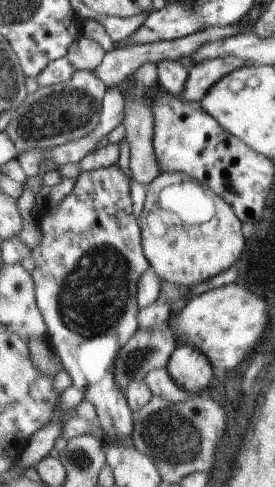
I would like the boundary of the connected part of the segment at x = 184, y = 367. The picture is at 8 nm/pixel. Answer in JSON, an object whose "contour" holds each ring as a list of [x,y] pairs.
{"contour":[[[188,345],[177,346],[166,368],[191,394],[204,392],[217,373],[205,353]]]}

